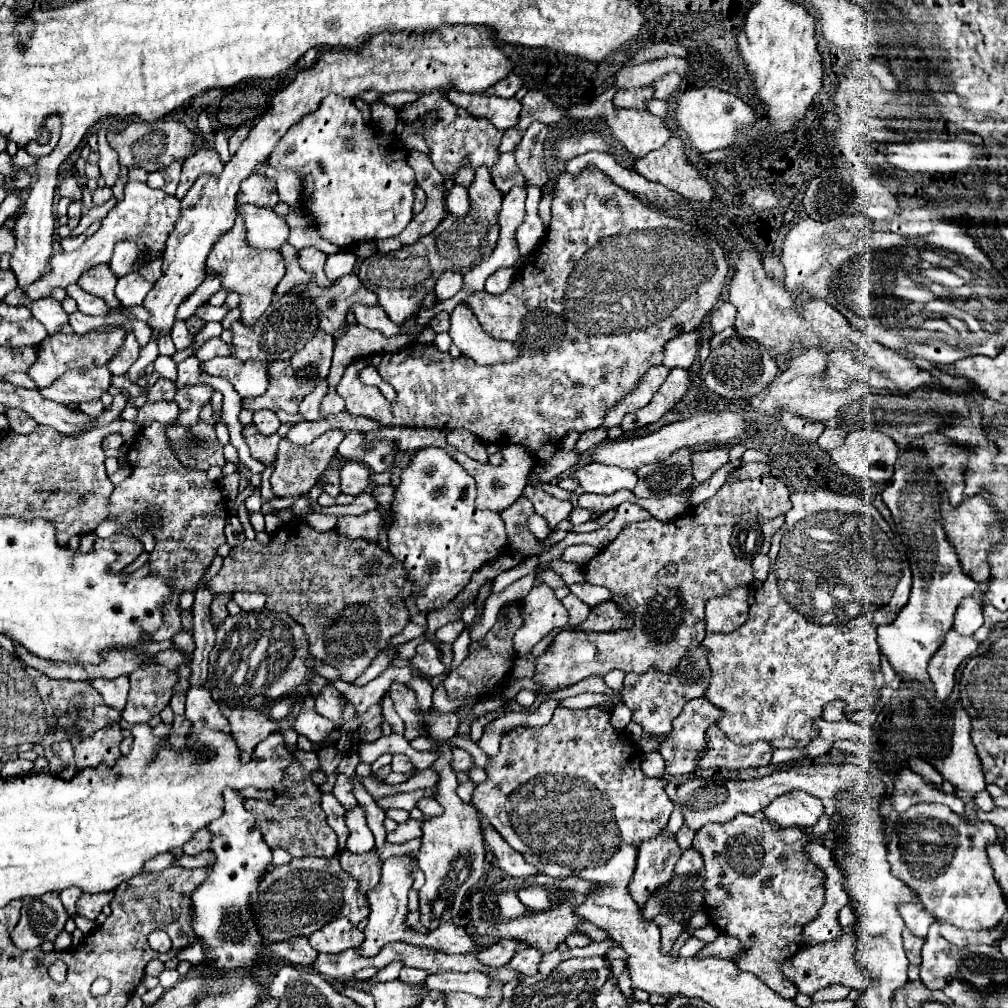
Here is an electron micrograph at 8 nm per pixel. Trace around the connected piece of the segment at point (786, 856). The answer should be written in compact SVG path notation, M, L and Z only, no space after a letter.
M740 814L730 822L700 828L692 844L704 858L708 920L714 928L740 940L742 952L732 958L734 964L788 1000L794 1000L798 990L784 978L782 966L800 948L810 946L802 930L816 920L824 904L824 872L802 854L806 842L800 828L772 830L758 816Z

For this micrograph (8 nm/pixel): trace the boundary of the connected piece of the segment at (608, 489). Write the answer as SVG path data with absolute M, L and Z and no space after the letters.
M586 464L576 472L576 478L580 480L580 486L584 492L594 492L594 494L612 494L620 488L634 490L638 476L636 470L626 470L620 466L610 466L610 464Z

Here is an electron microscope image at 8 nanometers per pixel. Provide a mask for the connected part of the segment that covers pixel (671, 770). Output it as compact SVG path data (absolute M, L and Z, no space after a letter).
M696 698L696 700L690 700L688 704L684 704L682 714L678 718L674 718L674 722L672 722L672 732L666 736L666 740L658 748L658 752L662 754L662 758L666 762L666 770L670 776L692 774L698 768L700 756L706 752L706 730L712 724L718 724L720 716L722 716L720 708L712 706L712 702L706 698Z

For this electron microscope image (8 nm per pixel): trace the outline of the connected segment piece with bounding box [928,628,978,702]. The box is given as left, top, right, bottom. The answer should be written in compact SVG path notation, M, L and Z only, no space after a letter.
M954 628L948 630L944 644L932 654L928 662L928 674L930 682L934 684L936 696L940 700L948 700L952 688L954 688L954 672L956 668L978 648L978 642L974 636L962 636Z

